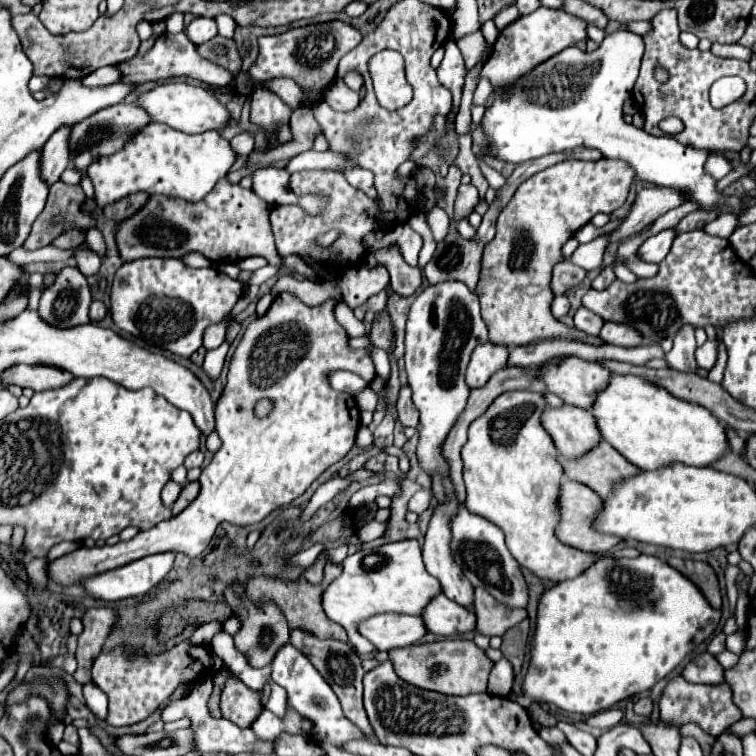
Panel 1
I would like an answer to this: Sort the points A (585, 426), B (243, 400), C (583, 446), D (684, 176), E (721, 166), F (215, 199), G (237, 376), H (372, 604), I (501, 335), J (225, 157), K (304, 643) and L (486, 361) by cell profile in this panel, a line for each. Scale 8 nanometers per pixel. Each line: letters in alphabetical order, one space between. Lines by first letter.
A C
B G
D
E
F
H
I
J
K
L

